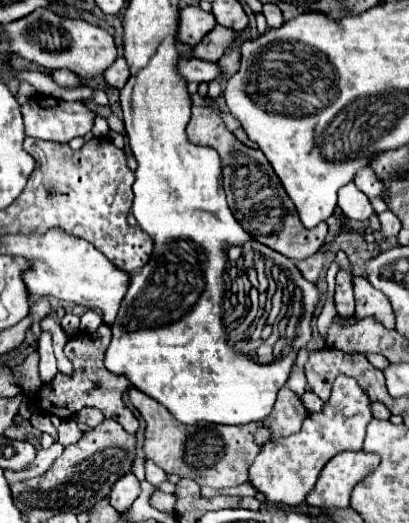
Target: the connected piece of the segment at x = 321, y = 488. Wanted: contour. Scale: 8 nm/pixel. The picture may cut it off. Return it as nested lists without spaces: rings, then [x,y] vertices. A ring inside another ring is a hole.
[[[345,451],[335,455],[321,471],[317,485],[307,495],[311,507],[349,507],[351,489],[379,465],[377,453]]]

